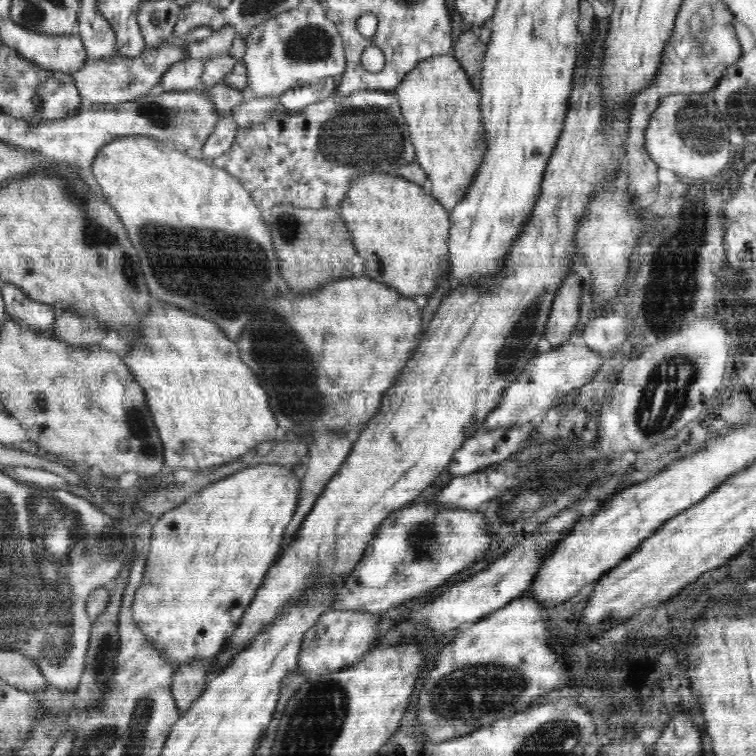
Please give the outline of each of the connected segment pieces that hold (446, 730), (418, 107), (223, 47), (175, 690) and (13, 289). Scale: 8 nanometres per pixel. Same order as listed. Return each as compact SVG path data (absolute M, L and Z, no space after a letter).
M526 592L525 595L520 598L516 598L513 602L510 602L504 608L492 612L492 614L485 617L479 622L473 623L470 627L463 628L455 637L449 641L447 645L439 651L440 654L436 657L436 664L428 674L428 680L424 680L424 686L422 686L422 694L418 694L418 702L416 702L416 708L418 708L418 732L424 734L424 742L426 744L438 744L438 742L444 742L448 738L460 738L460 736L466 736L468 732L477 732L484 726L492 726L496 720L502 720L502 718L508 718L508 716L514 716L516 712L524 710L528 704L532 704L538 696L542 696L548 692L548 690L554 690L558 686L564 686L566 680L573 680L568 678L568 670L564 668L564 660L560 658L560 648L554 646L554 636L550 633L551 624L549 619L544 619L543 614L546 609L542 609L532 595Z
M452 54L432 56L420 61L393 91L398 97L401 112L416 152L416 162L430 180L431 195L448 211L452 210L469 190L477 176L478 168L486 157L488 146L480 110L481 94L468 80L466 71Z
M232 25L215 30L208 38L197 42L186 42L184 50L190 58L207 61L215 56L226 56L233 40L236 38L236 29Z
M195 660L188 665L176 667L171 678L171 691L175 698L180 716L192 706L192 703L202 694L210 678L207 661Z
M3 283L1 295L5 312L18 324L29 326L33 330L49 331L48 326L55 322L54 308L38 300L32 300L15 284Z

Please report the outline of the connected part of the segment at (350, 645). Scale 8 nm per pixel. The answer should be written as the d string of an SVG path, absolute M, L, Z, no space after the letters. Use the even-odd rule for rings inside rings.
M332 610L320 615L320 620L304 633L296 670L301 670L312 679L314 676L354 667L370 650L370 644L374 644L380 620L380 614L352 610Z

